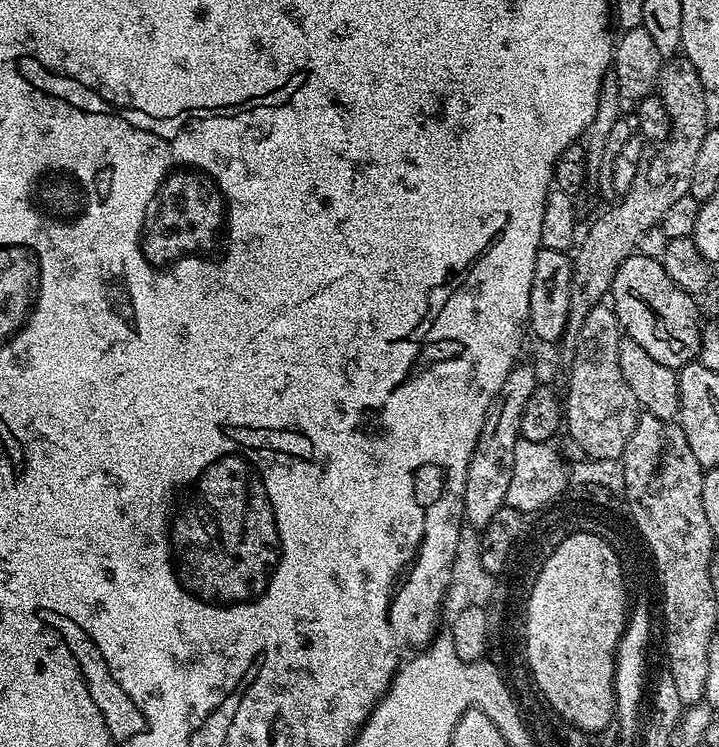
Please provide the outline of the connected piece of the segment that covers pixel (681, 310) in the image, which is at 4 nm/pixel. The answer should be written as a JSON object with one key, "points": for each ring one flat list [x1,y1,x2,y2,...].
{"points":[[633,254,618,266,618,274,614,274,612,291,610,293,610,307,615,312,623,335,629,340,638,342,654,362,662,362,662,366,670,366,677,370,693,363,700,355,700,330,702,319,696,309,697,301,686,290,682,290,672,281,670,274,666,274,663,264,654,258,646,258]]}

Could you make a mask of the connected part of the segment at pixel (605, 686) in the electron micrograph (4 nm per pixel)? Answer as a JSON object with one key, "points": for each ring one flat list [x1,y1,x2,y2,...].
{"points":[[572,536,552,560,548,560,548,568,544,568,544,576,540,576,540,584,536,584,536,596,532,596,532,621,530,621,530,651,532,651,532,668,536,668,536,680,540,680,540,688,552,696,552,704,564,712,564,716,572,716,576,724,584,724,584,728,600,728,600,725,609,721,609,710,611,701,615,700,614,676,612,669,612,656,608,652,613,652,616,644,616,632,620,632,622,627,622,598,620,597,620,572,616,572,616,559,600,540,592,540,592,536]]}

